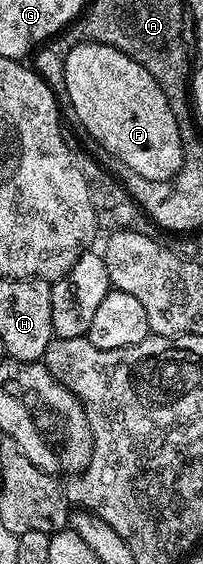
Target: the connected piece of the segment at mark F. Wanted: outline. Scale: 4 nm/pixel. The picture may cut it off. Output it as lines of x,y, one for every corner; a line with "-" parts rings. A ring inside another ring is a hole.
87,40
81,41
81,43
81,46
73,45
66,56
66,92
70,92
72,107
76,113
75,121
77,123
81,122
84,125
85,132
105,150
103,153
117,158
121,166
138,172
138,176
142,176
147,182
170,182
172,177
179,172
180,165
184,163
184,145
182,144
182,136
178,128
178,120
174,116
174,112
170,108
170,104
166,100
162,88
158,88
158,80
154,80
154,76
150,76
150,72
146,68
142,68
142,64
138,64
118,48
107,46
106,44
98,44
97,42
89,42

